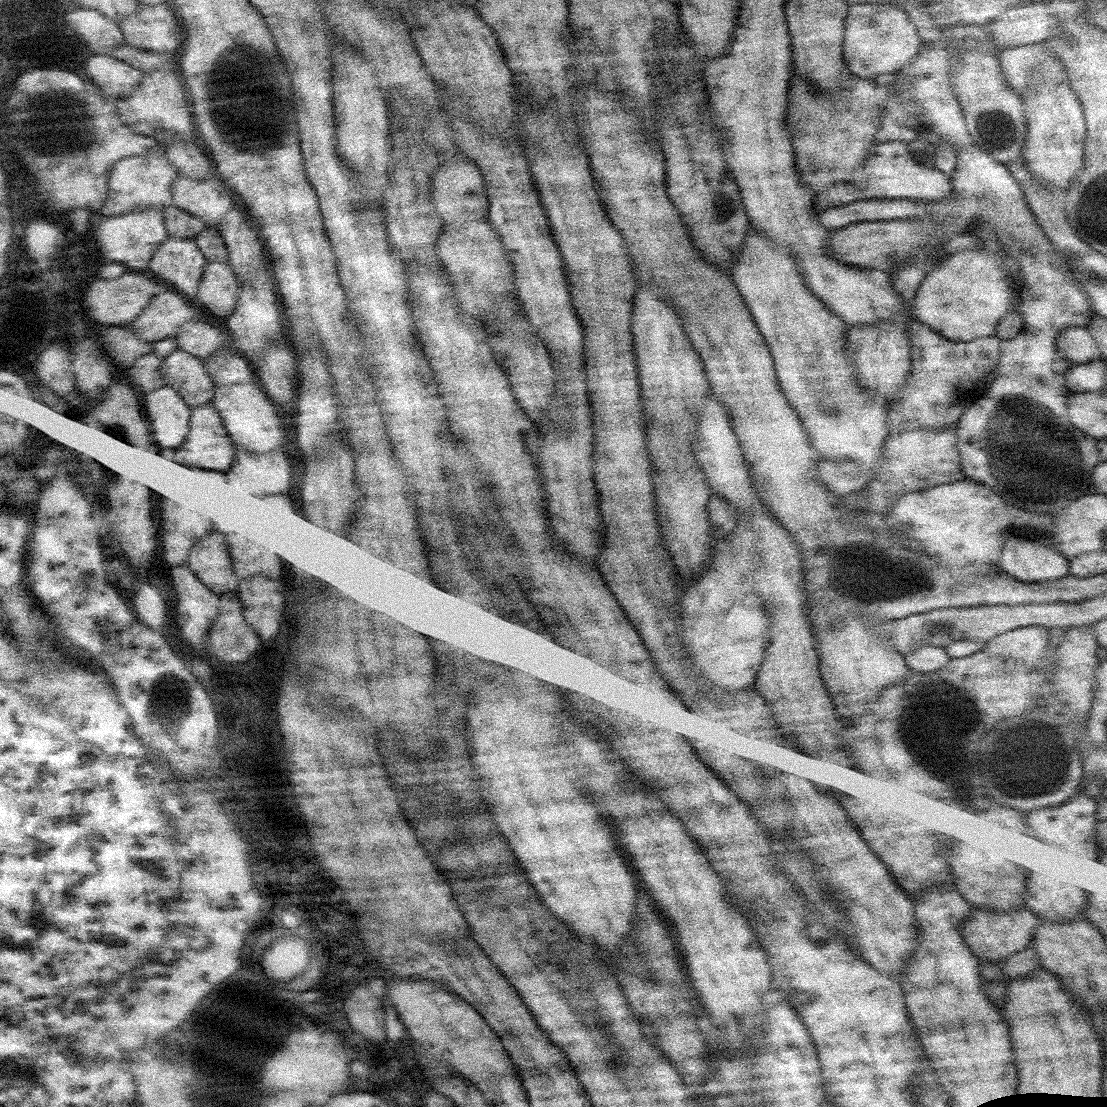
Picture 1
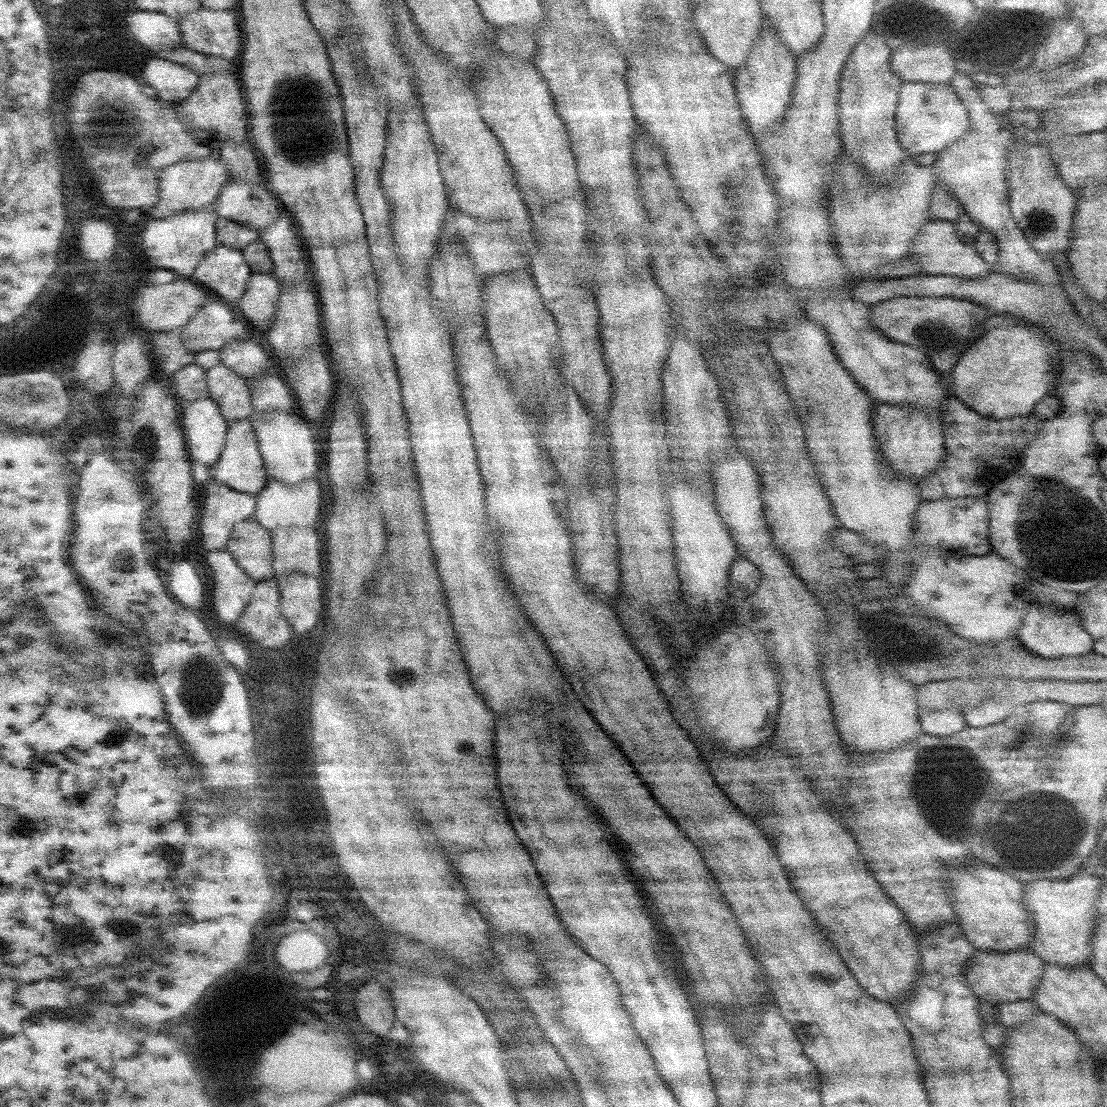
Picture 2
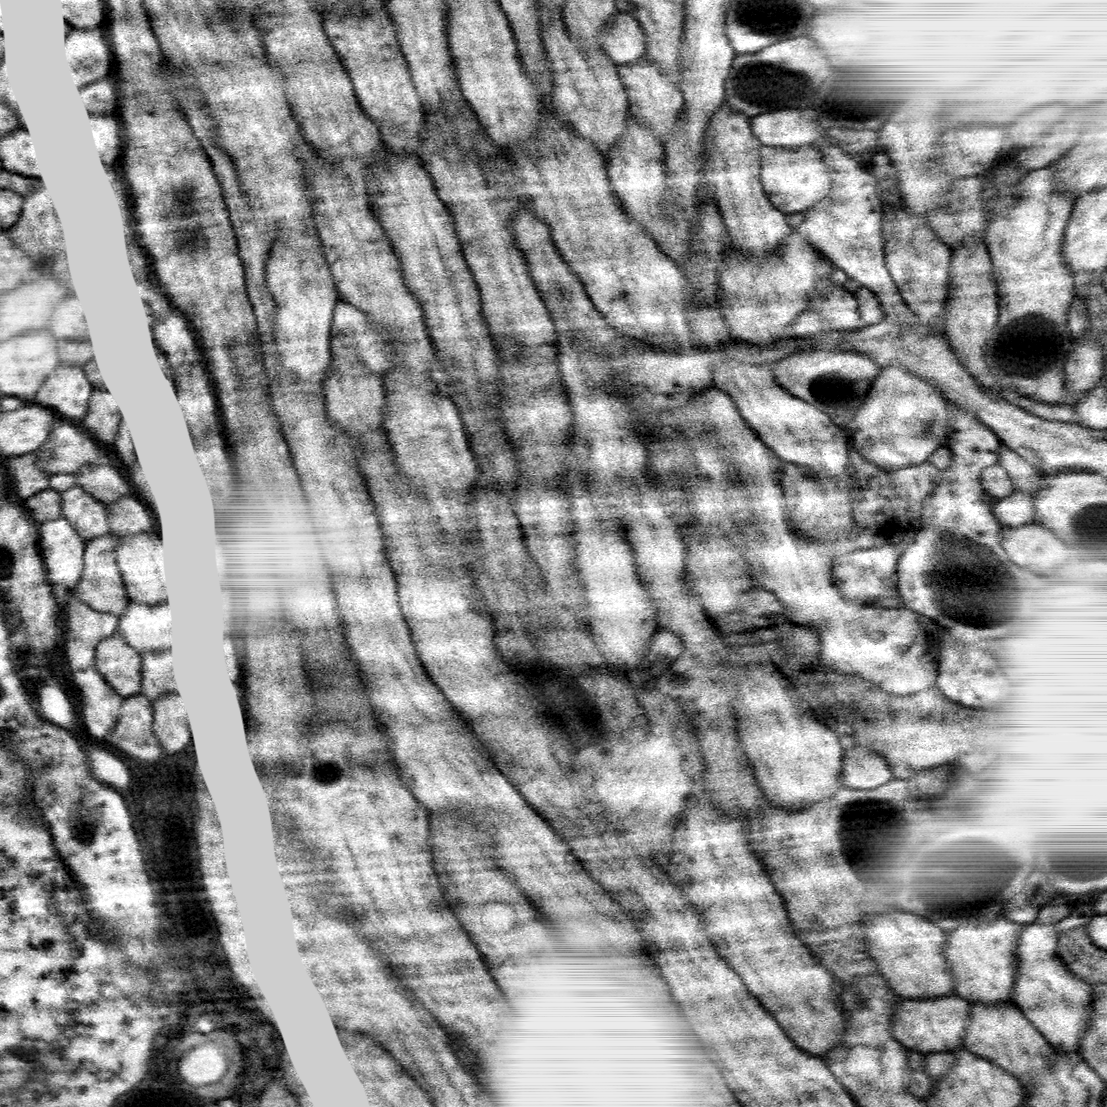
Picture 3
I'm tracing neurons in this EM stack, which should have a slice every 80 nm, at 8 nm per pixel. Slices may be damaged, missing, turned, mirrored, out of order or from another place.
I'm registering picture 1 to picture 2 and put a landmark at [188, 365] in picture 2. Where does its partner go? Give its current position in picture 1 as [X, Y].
[149, 354]

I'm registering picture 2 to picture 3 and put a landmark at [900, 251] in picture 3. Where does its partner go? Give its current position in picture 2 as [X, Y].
[1029, 199]

